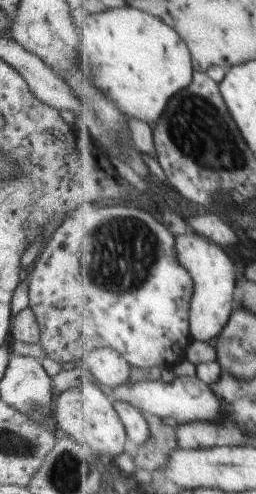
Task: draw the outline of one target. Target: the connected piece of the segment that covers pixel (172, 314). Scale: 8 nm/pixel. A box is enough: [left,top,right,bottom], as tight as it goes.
[27,202,195,369]

